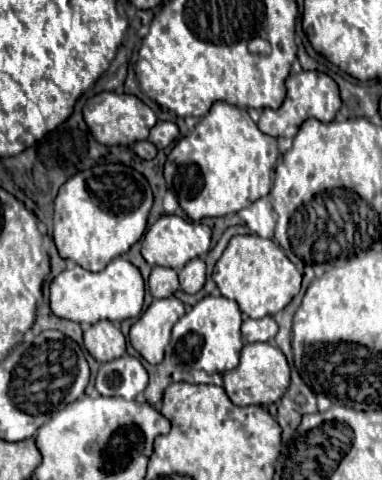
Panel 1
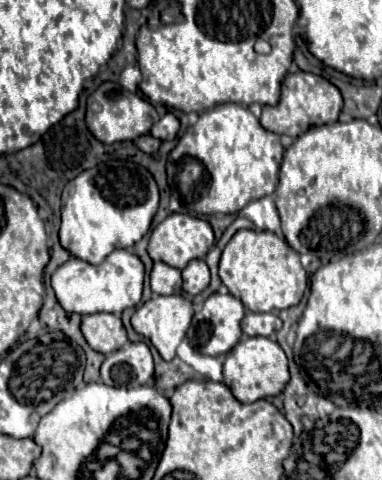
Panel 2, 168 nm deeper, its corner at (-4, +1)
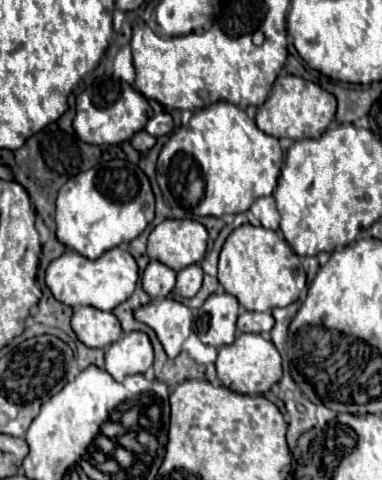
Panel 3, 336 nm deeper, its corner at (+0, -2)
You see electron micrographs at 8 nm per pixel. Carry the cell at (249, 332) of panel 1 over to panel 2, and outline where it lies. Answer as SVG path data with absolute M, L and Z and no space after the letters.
M248 312L242 320L242 332L246 336L272 336L274 332L280 330L282 320L278 318L278 314L256 314L256 312Z

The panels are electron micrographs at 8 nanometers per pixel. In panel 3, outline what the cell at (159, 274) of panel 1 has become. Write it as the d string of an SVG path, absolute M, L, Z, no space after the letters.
M152 259L148 263L148 267L144 269L144 275L142 275L142 287L144 287L144 291L152 299L156 299L156 297L170 295L174 285L176 285L176 271L172 271L164 263Z

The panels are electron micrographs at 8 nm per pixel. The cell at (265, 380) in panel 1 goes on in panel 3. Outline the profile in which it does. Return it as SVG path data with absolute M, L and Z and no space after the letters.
M238 335L232 345L218 349L216 371L222 385L236 393L266 393L282 377L282 357L274 343L262 335Z

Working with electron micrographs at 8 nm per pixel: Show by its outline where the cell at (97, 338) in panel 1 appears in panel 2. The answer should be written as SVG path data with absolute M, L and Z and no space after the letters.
M104 312L94 316L82 316L82 334L90 348L100 354L120 350L128 342L122 320L114 314Z

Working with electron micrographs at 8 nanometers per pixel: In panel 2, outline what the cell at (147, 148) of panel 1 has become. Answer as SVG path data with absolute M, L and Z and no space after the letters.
M144 134L144 136L140 136L140 138L136 140L136 146L138 146L142 152L146 152L146 154L154 154L154 152L158 152L158 148L160 148L160 140L154 138L154 136L150 136L150 134Z

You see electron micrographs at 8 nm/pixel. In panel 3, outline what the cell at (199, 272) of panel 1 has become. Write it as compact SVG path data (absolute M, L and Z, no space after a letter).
M188 265L178 273L174 293L180 297L194 297L202 287L202 269L200 265Z

